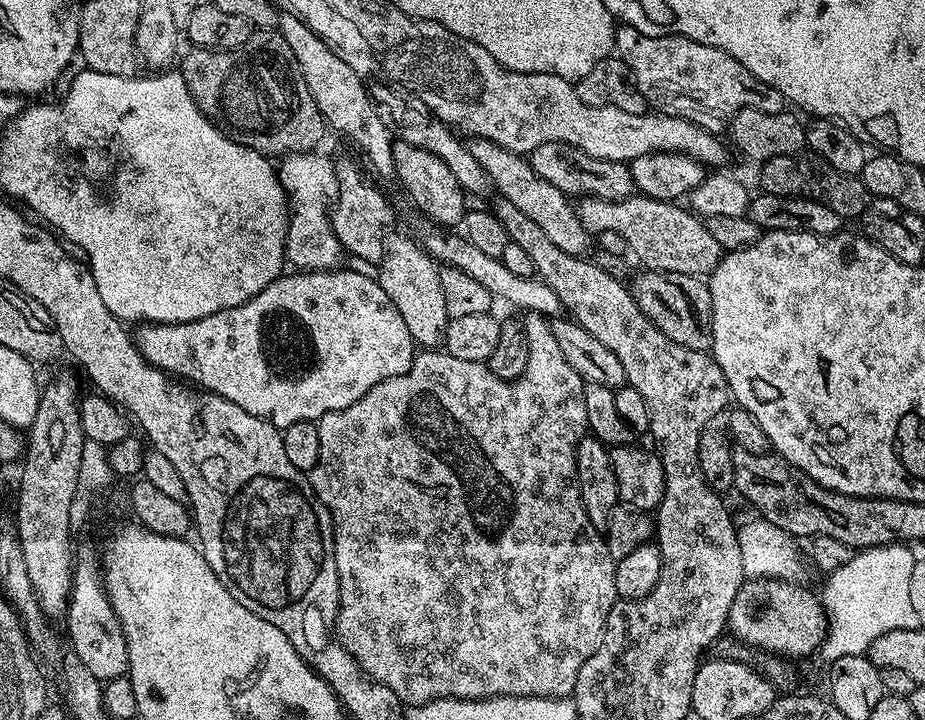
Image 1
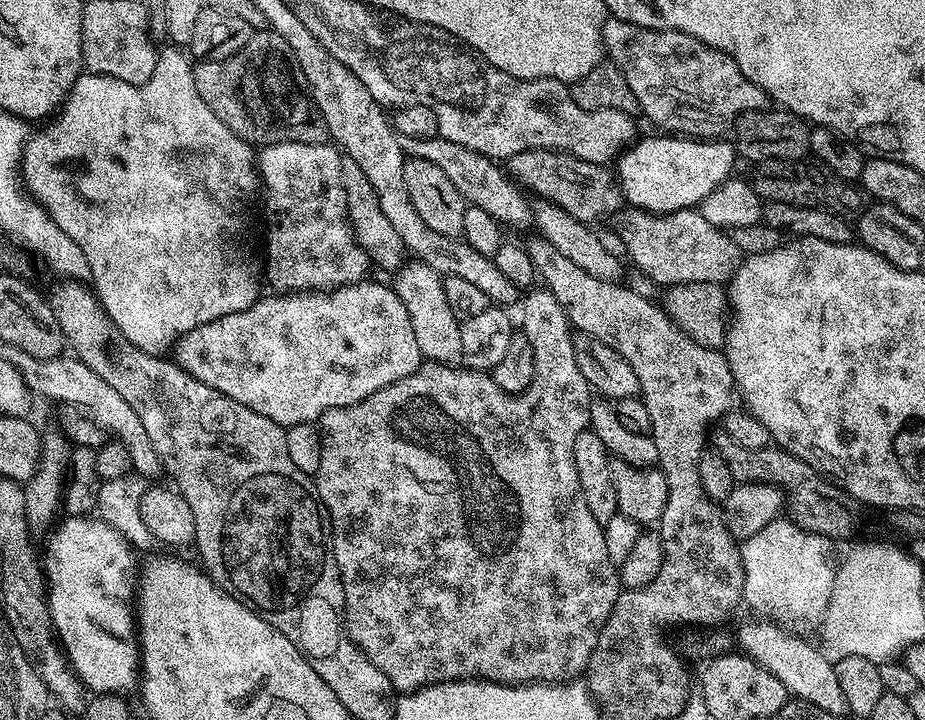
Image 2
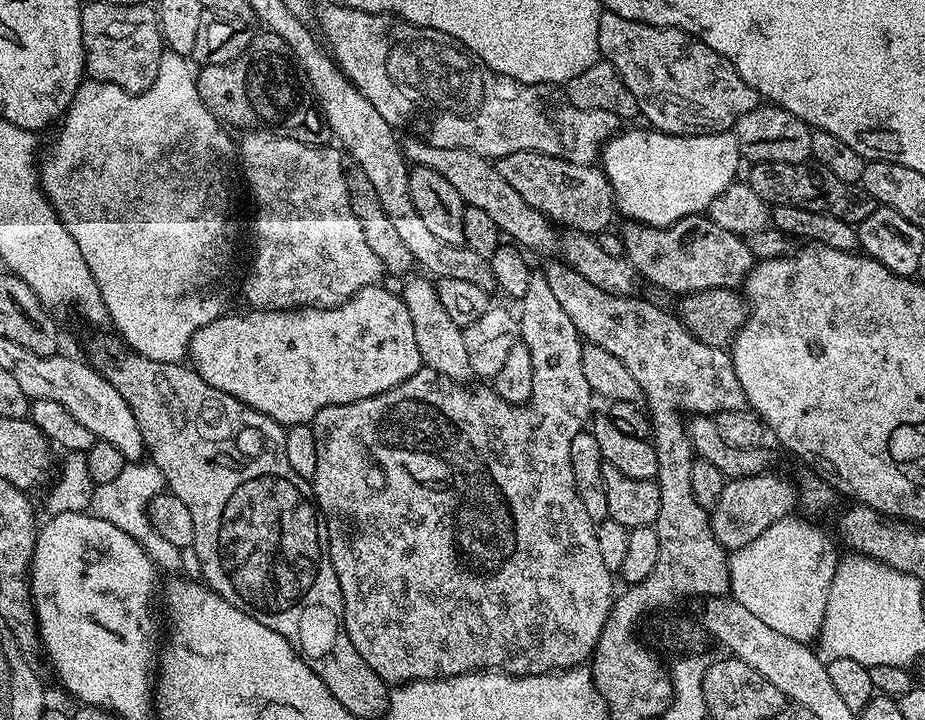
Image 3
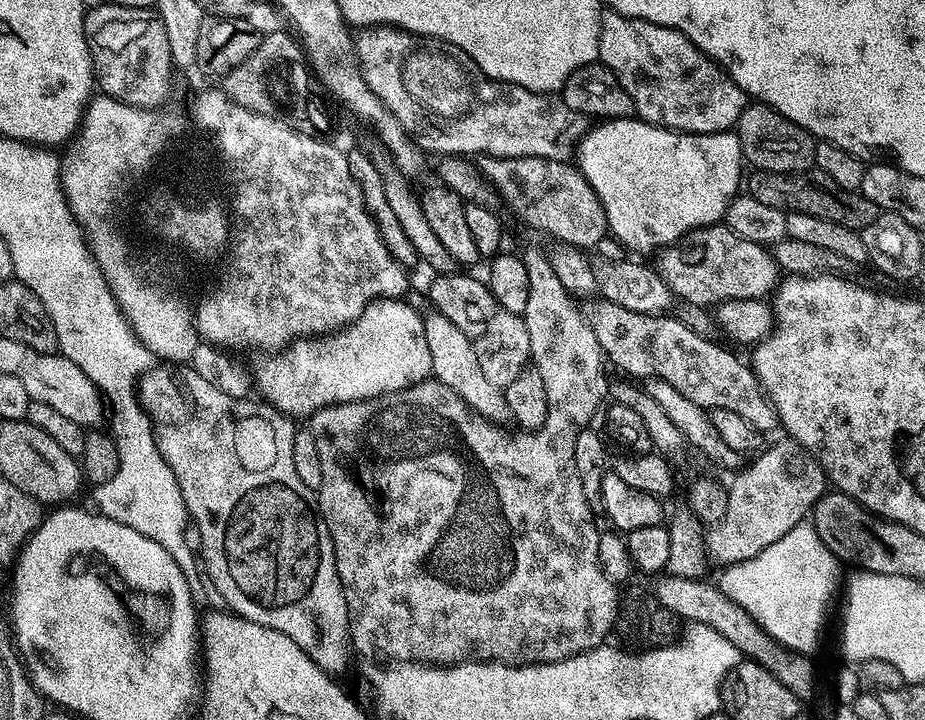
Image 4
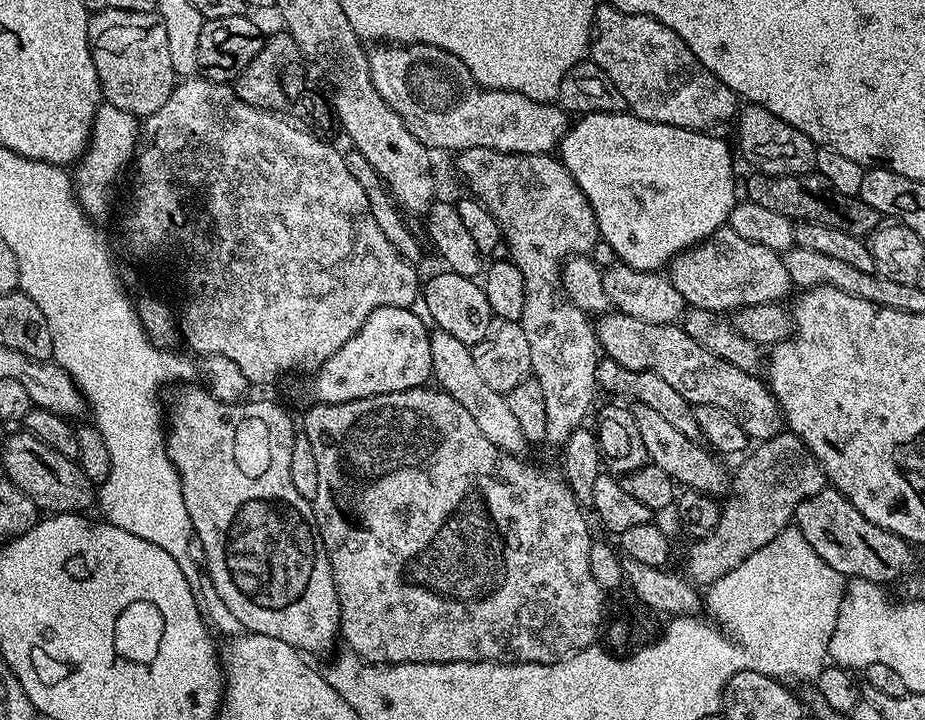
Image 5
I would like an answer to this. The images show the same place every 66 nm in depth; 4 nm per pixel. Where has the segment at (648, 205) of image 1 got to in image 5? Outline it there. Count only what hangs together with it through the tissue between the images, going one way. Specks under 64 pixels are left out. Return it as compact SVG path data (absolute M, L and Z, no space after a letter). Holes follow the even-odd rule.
M727 226L669 260L666 275L674 290L682 294L685 305L721 314L732 314L746 306L775 304L794 288L781 253L758 246L758 242L746 242Z

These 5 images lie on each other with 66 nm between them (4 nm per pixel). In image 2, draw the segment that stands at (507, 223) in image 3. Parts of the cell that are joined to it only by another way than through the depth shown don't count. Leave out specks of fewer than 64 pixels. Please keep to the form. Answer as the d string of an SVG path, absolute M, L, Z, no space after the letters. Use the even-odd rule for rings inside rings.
M430 114L420 115L424 116L394 116L392 120L393 129L399 136L400 148L407 157L424 159L438 166L450 177L450 183L458 189L458 194L462 194L465 205L486 210L486 214L490 214L490 218L494 218L501 226L511 229L510 227L520 228L523 224L532 224L529 199L520 194L521 189L497 161L466 146L458 146L458 142L450 142L439 135L436 118Z

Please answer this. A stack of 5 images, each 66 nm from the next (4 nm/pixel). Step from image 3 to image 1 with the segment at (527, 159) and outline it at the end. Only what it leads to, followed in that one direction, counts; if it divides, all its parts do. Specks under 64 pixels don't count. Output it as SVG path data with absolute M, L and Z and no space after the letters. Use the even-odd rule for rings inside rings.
M546 142L532 151L530 159L534 171L546 178L550 186L558 186L558 190L562 190L569 198L597 196L603 200L624 200L637 191L632 169L627 163L592 158L590 154L573 149L569 144Z

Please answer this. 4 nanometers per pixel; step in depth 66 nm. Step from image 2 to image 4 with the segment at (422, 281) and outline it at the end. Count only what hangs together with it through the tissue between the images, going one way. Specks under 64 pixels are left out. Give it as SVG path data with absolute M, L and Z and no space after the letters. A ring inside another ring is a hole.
M435 310L429 311L425 315L424 330L426 332L426 347L430 350L430 362L432 363L432 376L441 380L462 402L466 402L480 416L487 417L488 420L504 422L509 419L508 407L503 391L494 386L494 382L489 382L486 373L482 371L482 366L476 357L476 345L473 337L467 336L450 318L446 318L442 313Z

